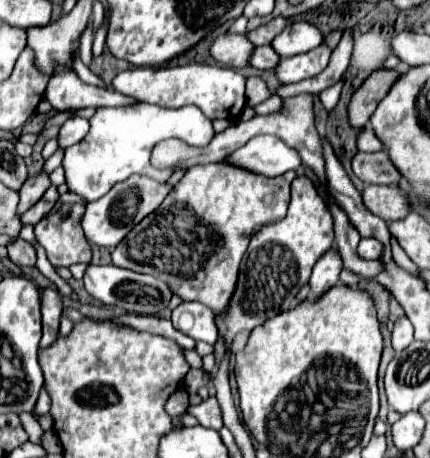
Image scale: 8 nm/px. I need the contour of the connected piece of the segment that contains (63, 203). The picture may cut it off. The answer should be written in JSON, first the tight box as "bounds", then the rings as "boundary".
{"bounds":[35,193,91,267],"boundary":[[[65,193],[63,197],[59,197],[59,203],[51,209],[51,213],[35,225],[35,239],[45,249],[51,265],[69,267],[73,263],[89,263],[91,261],[91,247],[81,229],[83,207],[85,205],[77,195]]]}

